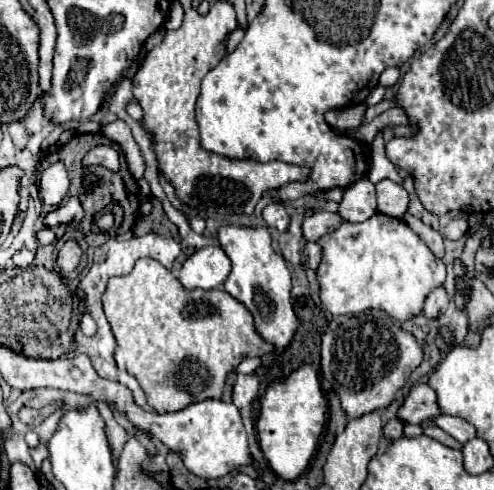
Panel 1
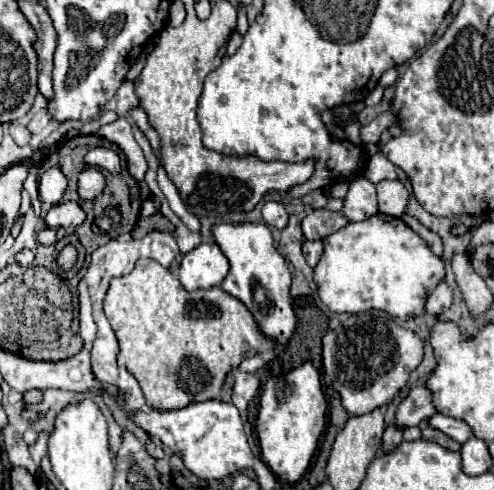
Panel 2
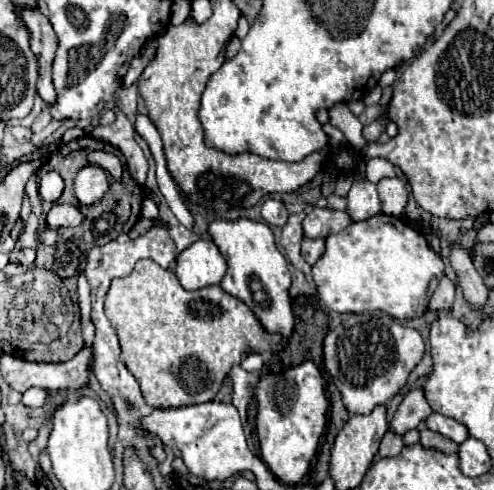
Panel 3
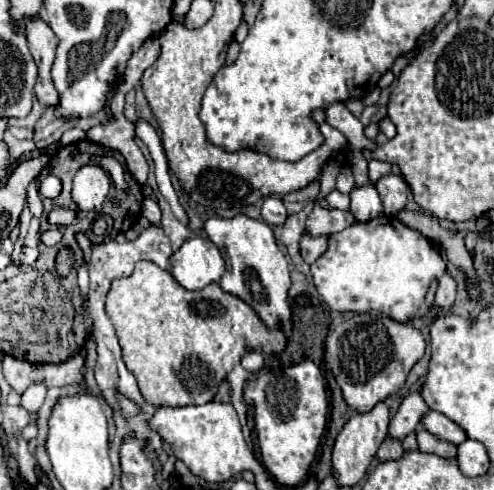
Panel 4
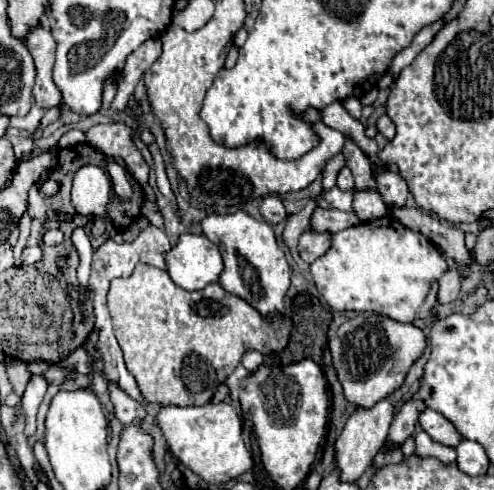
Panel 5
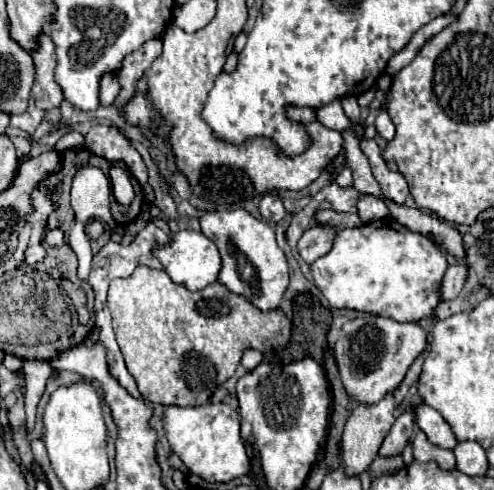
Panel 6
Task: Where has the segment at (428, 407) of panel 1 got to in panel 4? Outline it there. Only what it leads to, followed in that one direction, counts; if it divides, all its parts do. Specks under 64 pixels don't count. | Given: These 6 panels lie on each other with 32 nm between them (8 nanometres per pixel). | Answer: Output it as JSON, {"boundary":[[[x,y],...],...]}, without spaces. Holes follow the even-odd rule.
{"boundary":[[[410,392],[390,422],[390,436],[402,440],[406,434],[416,430],[416,426],[428,412],[430,408],[420,396],[420,392]]]}

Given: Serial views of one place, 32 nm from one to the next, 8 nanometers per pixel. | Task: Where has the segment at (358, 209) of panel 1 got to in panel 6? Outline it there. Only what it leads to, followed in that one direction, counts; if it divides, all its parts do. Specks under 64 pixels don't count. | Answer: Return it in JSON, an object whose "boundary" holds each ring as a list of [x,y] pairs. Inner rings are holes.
{"boundary":[[[360,194],[356,200],[356,210],[362,222],[372,222],[372,220],[380,220],[388,216],[386,204],[382,202],[382,198],[374,194]]]}

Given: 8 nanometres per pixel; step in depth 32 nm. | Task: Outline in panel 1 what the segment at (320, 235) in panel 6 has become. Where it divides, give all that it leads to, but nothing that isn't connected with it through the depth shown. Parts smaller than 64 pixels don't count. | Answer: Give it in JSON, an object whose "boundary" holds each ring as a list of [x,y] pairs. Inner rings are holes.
{"boundary":[[[308,242],[306,248],[304,248],[304,256],[306,256],[306,264],[308,264],[308,268],[316,270],[318,264],[320,264],[320,258],[322,258],[320,246],[318,246],[316,242]]]}

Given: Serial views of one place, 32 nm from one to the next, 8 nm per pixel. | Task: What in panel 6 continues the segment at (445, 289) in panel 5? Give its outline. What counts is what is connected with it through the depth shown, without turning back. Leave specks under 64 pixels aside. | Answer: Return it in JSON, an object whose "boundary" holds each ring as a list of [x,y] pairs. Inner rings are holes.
{"boundary":[[[458,262],[454,266],[448,266],[444,278],[442,278],[442,288],[440,288],[440,294],[442,294],[442,300],[454,300],[458,296],[458,292],[462,290],[464,282],[466,282],[466,264]]]}

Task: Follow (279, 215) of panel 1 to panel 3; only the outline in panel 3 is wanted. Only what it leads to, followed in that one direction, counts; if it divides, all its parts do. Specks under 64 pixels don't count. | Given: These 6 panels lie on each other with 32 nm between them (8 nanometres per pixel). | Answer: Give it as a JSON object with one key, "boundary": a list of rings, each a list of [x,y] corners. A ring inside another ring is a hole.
{"boundary":[[[270,198],[270,200],[266,200],[262,204],[262,218],[270,226],[280,226],[282,228],[286,224],[286,220],[288,220],[288,210],[284,208],[284,204],[280,200]]]}

